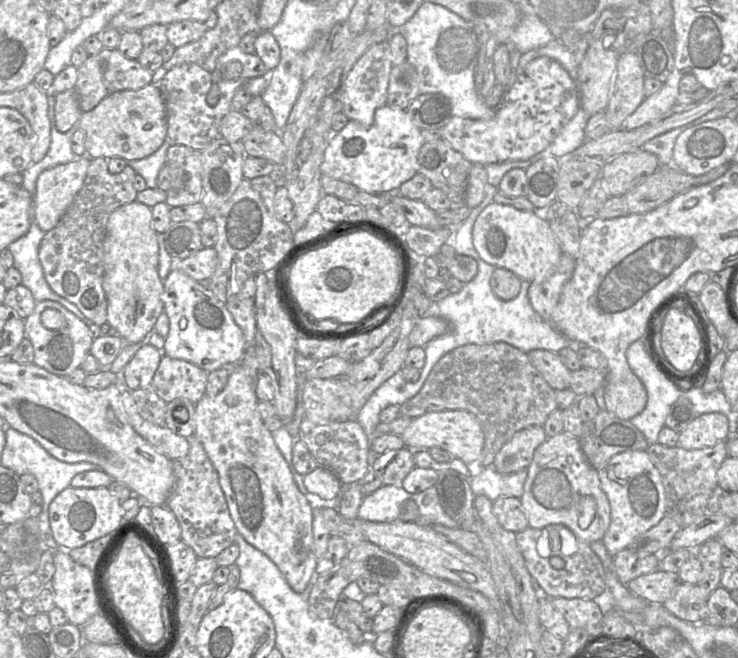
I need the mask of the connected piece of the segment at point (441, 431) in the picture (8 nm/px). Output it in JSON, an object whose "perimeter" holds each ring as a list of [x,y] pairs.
{"perimeter":[[[464,410],[430,412],[414,418],[400,437],[404,441],[405,447],[411,450],[428,450],[437,447],[447,451],[453,458],[462,460],[467,467],[472,462],[479,462],[484,446],[484,433],[479,421],[473,414]]]}

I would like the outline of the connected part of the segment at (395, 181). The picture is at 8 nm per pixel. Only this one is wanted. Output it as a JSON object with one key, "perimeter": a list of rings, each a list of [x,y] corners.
{"perimeter":[[[384,105],[377,108],[370,126],[363,126],[351,121],[337,133],[332,133],[324,152],[324,159],[320,166],[322,175],[329,176],[353,184],[358,190],[371,194],[394,194],[400,185],[418,173],[418,153],[424,144],[419,129],[412,121],[406,110],[396,106]]]}

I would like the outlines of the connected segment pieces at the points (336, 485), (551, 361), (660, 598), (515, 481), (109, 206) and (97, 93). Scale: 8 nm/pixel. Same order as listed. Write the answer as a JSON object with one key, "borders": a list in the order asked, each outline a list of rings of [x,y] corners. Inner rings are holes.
{"borders":[[[[317,466],[311,473],[303,476],[308,492],[315,495],[321,503],[332,503],[343,492],[343,484],[330,470]]],[[[536,349],[527,354],[531,363],[554,390],[570,387],[571,371],[564,365],[557,352]]],[[[656,569],[631,580],[627,587],[648,603],[663,604],[679,583],[682,582],[679,580],[678,574]]],[[[493,466],[484,467],[477,476],[470,479],[473,495],[483,495],[492,502],[500,498],[515,497],[521,499],[528,469],[512,474],[500,474]]],[[[91,159],[82,188],[58,224],[45,233],[38,251],[50,288],[76,305],[98,326],[107,323],[107,299],[103,289],[106,225],[116,209],[136,200],[135,175],[129,165],[120,173],[111,174],[108,159]]],[[[103,48],[98,54],[89,55],[78,67],[77,73],[74,91],[82,112],[88,112],[108,95],[124,90],[138,90],[149,85],[154,71],[142,67],[136,59],[127,58],[117,48]]]]}

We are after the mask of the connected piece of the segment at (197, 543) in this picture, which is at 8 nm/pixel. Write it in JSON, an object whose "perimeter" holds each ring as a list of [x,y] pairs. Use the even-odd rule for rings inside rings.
{"perimeter":[[[192,435],[188,439],[188,454],[172,460],[176,478],[174,490],[165,506],[175,515],[180,528],[181,540],[191,547],[198,558],[216,558],[234,543],[237,533],[229,509],[219,485],[218,475],[202,444]]]}

